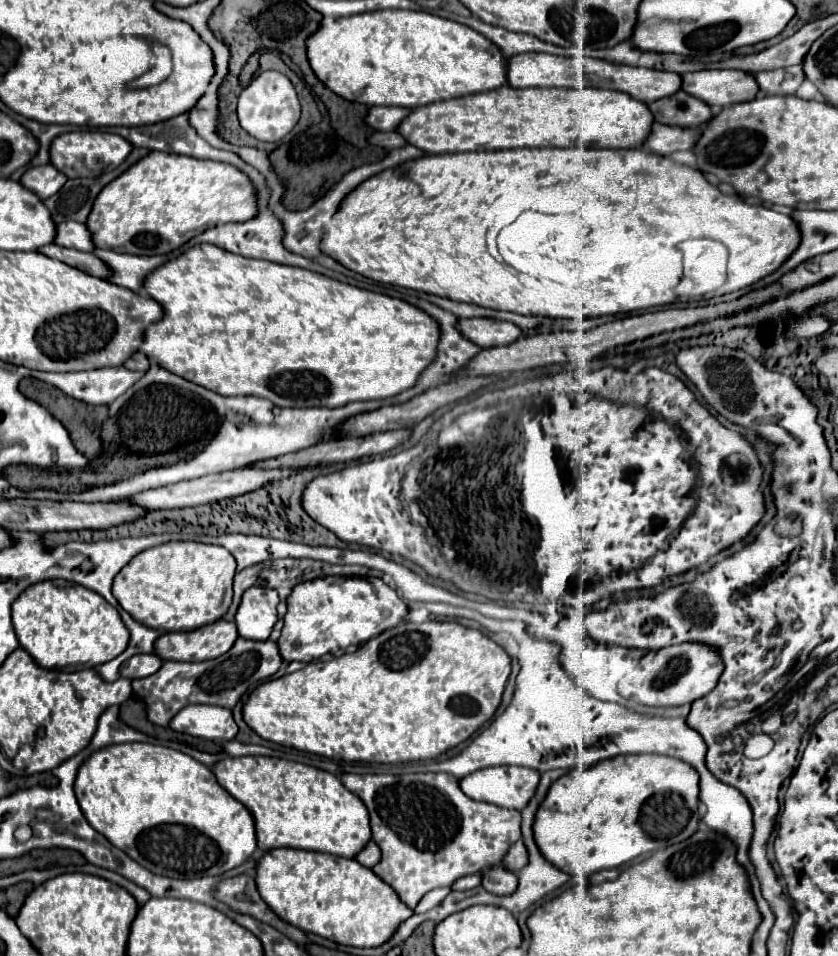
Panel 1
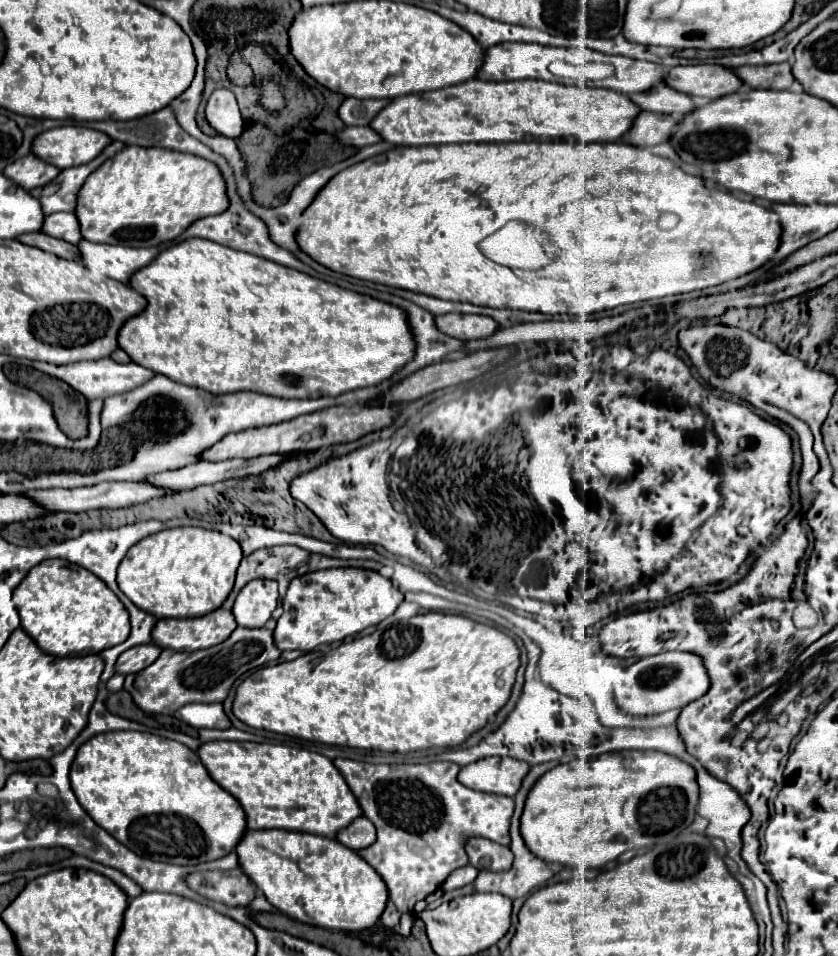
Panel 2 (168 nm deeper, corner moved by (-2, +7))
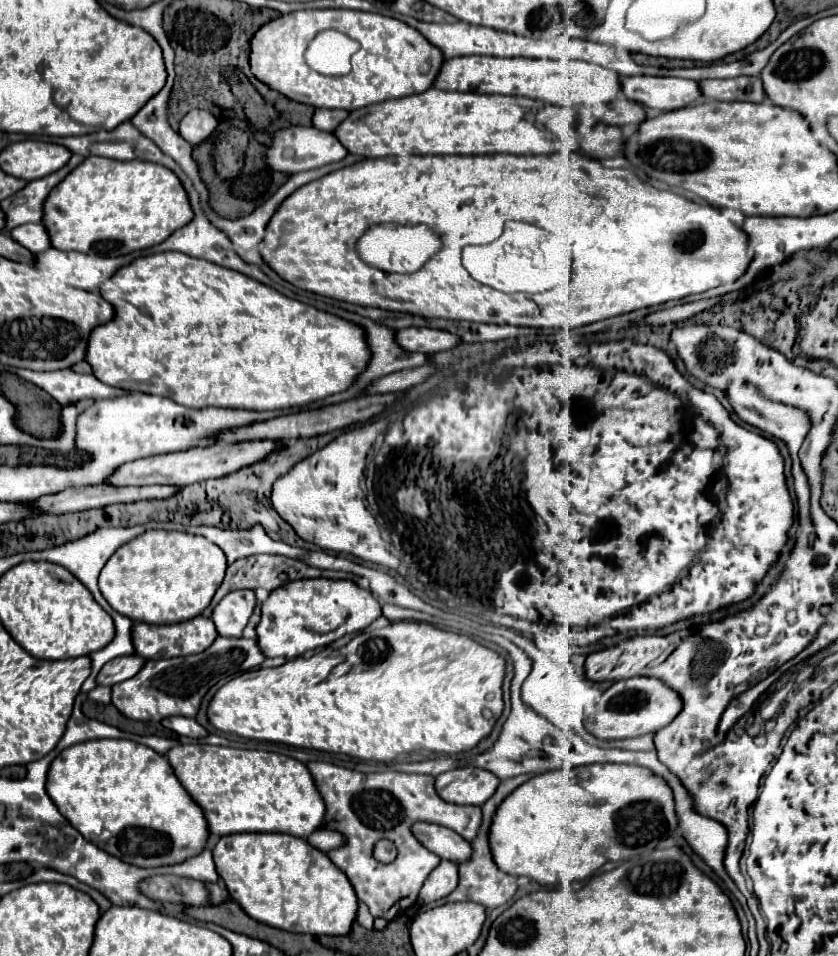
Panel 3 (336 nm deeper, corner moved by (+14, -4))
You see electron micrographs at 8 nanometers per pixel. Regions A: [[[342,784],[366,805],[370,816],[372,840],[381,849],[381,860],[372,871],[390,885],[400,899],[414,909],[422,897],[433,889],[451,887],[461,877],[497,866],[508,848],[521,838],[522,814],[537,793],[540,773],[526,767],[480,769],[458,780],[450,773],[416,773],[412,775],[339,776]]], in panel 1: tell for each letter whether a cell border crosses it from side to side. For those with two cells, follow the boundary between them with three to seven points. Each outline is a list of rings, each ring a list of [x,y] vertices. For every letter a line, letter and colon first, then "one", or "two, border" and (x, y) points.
A: two, border (459, 780), (459, 787), (471, 798), (512, 808), (520, 812)

